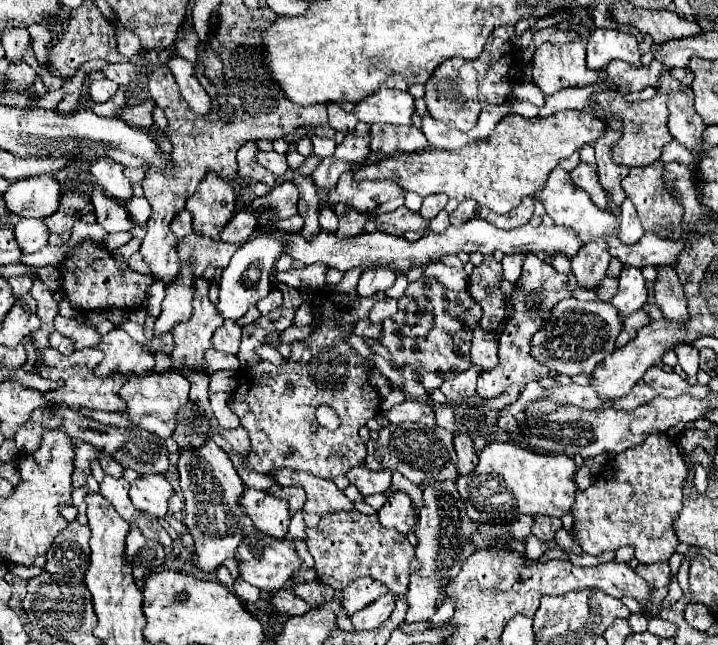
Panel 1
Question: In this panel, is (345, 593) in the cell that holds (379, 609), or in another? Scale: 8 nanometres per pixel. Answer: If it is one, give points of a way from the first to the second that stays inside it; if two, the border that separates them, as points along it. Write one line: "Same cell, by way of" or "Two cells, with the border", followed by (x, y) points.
Two cells, with the border (350, 616), (358, 612), (358, 610), (362, 610), (362, 608), (371, 604), (374, 600), (377, 600), (380, 596), (389, 593)

